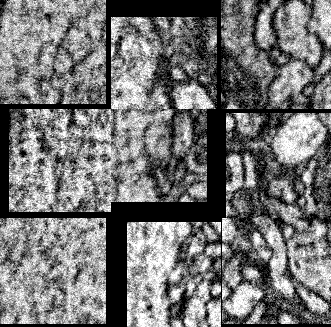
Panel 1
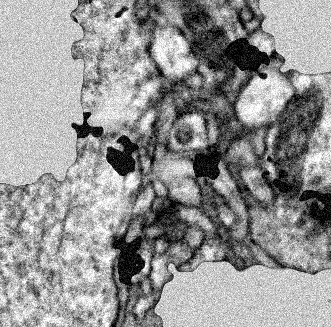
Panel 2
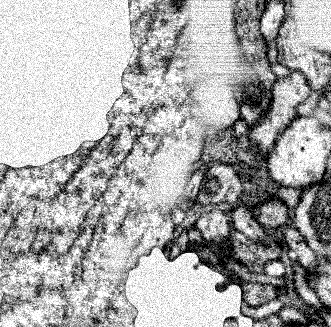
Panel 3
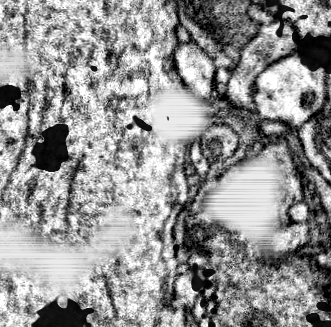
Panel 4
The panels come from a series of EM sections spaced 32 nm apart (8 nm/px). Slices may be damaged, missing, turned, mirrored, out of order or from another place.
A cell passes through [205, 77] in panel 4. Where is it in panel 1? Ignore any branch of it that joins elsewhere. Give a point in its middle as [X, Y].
[192, 103]

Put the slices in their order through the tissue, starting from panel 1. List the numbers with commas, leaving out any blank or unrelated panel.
1, 2, 3, 4

